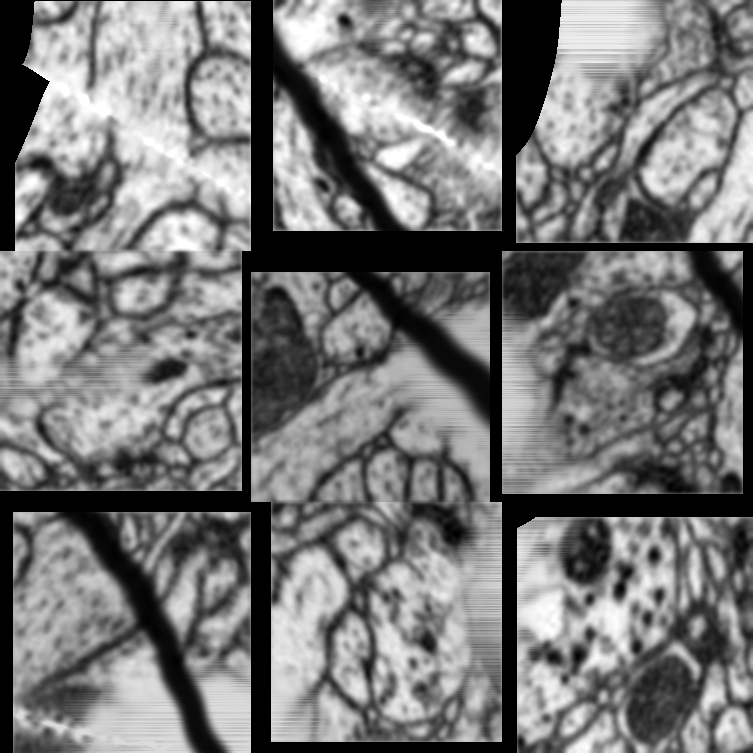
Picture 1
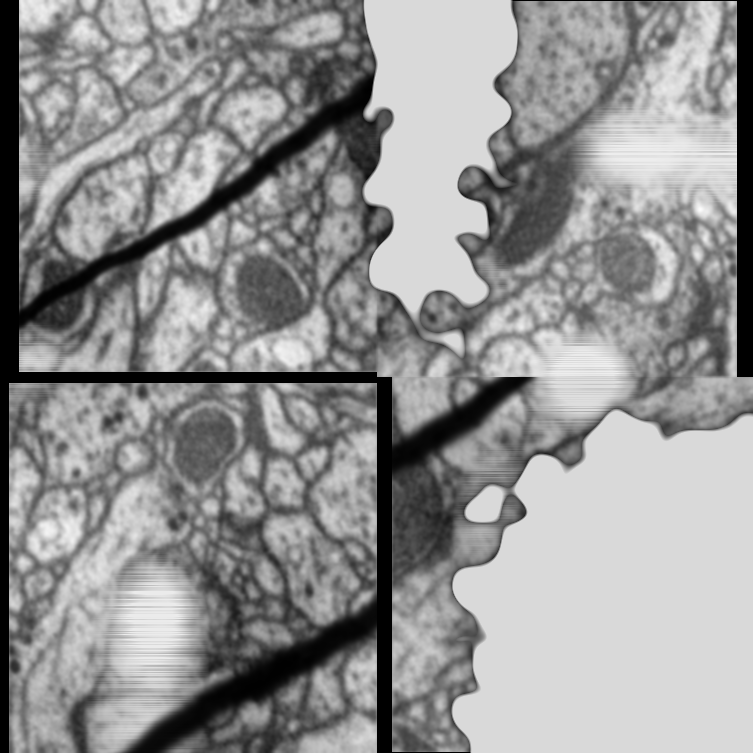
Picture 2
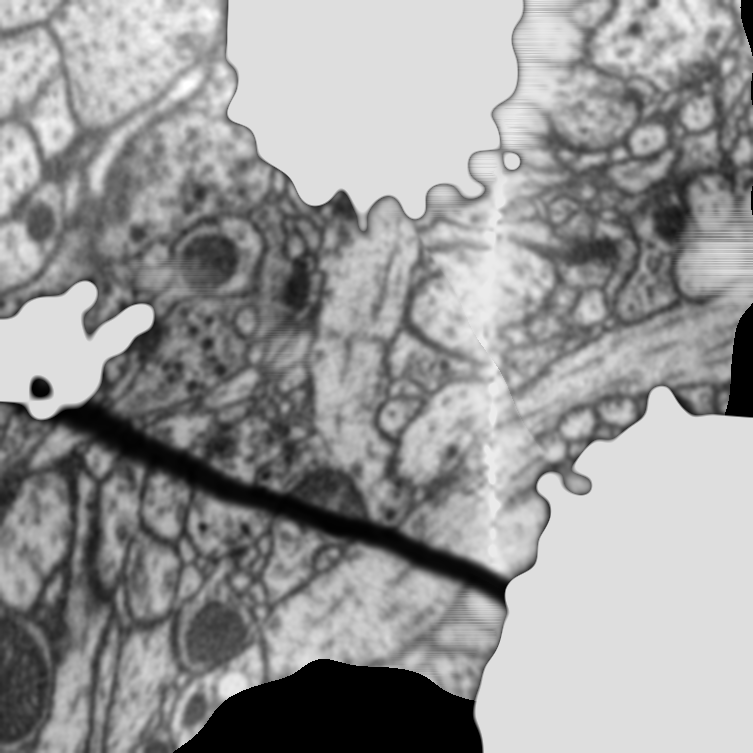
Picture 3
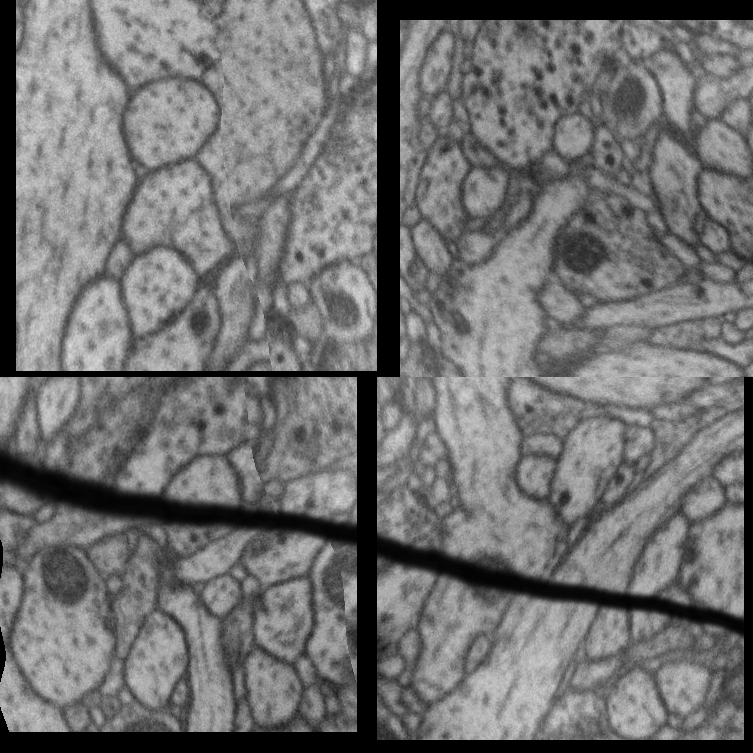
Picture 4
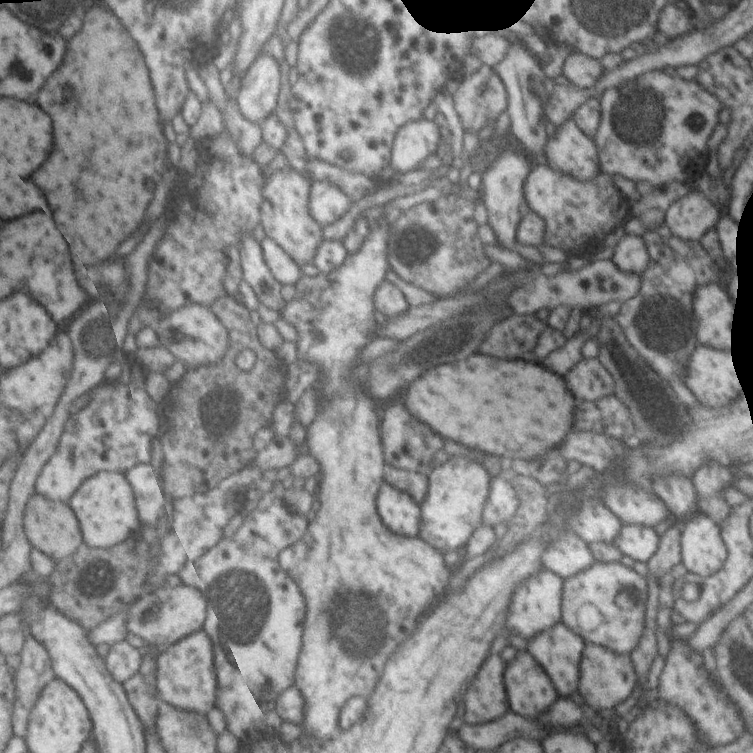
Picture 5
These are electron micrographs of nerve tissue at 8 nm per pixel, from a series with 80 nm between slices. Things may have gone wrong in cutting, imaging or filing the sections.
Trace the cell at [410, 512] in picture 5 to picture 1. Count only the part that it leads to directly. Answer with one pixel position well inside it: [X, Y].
[342, 292]

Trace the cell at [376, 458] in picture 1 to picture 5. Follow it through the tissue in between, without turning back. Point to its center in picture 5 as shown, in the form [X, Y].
[530, 690]

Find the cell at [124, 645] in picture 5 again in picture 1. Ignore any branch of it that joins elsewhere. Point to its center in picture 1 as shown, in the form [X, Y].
[749, 87]

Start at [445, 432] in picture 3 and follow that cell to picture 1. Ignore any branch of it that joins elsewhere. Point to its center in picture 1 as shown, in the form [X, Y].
[364, 329]

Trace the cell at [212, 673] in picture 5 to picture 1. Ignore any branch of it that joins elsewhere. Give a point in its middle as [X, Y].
[351, 649]

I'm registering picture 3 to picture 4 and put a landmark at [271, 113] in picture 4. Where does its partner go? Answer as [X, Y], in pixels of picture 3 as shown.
[152, 33]

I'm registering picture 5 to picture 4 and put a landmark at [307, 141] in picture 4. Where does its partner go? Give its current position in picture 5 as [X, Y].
[147, 193]

